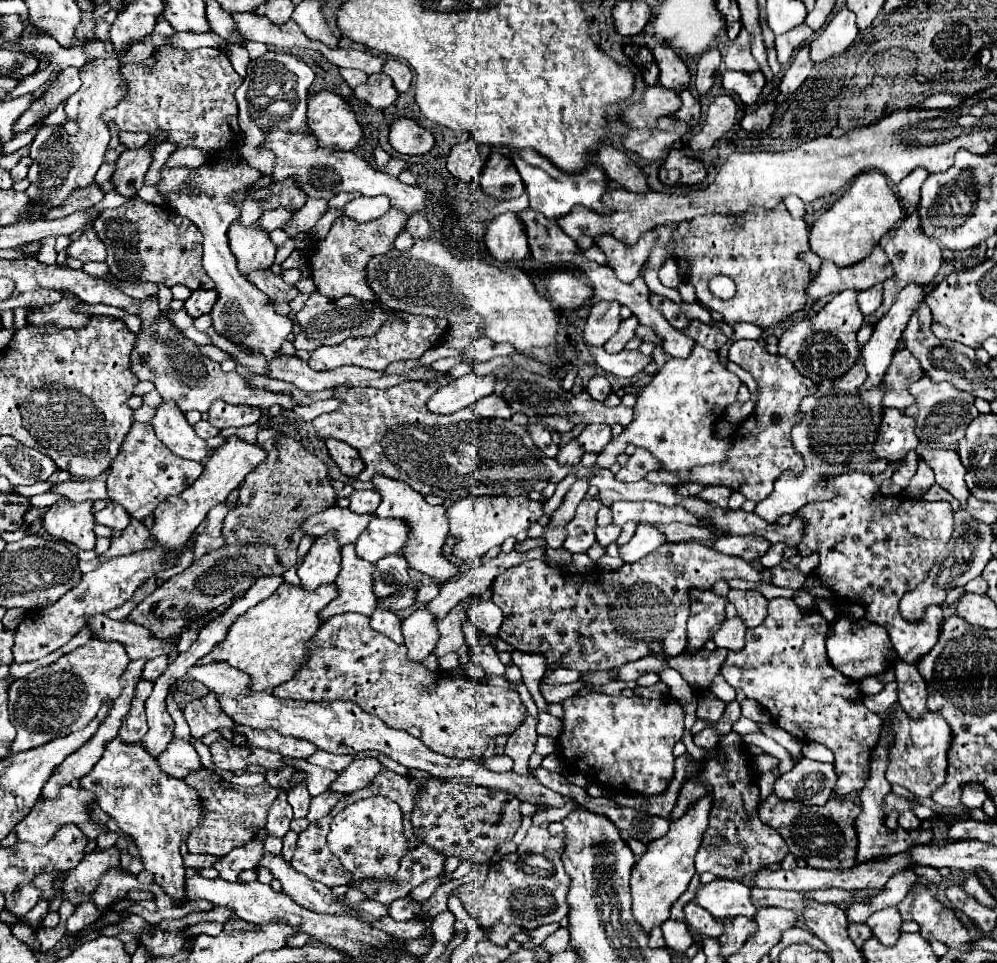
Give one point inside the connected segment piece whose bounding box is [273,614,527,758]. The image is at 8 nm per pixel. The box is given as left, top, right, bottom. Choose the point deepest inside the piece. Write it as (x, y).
(458, 717)

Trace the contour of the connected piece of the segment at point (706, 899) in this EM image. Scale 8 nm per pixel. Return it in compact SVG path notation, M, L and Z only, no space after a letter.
M715 878L711 884L705 884L697 896L695 902L699 902L703 908L707 908L715 918L755 918L757 906L751 900L751 888L737 880L721 880Z

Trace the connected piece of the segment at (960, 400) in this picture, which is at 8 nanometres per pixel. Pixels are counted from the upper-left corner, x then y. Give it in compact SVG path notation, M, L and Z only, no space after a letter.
M923 376L915 384L911 384L911 392L913 392L917 404L913 408L905 410L905 414L913 416L917 420L915 430L921 440L955 444L965 434L969 422L973 422L973 418L977 418L977 414L979 414L977 408L973 406L975 400L967 392L955 388L949 382L933 382L933 380L929 380L929 376Z

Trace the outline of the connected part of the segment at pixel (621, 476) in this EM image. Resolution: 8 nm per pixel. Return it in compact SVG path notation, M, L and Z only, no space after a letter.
M637 448L635 454L629 456L629 462L615 476L621 482L637 482L651 470L659 470L657 460L653 460L653 456L649 456L649 450Z

